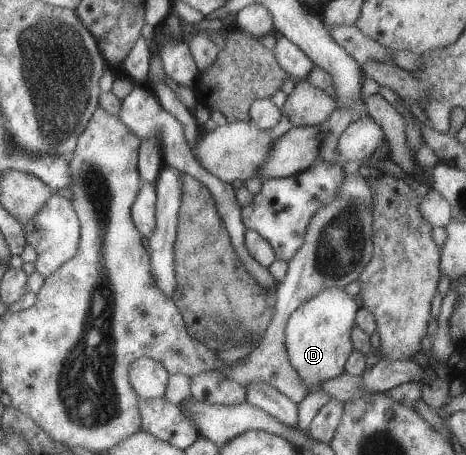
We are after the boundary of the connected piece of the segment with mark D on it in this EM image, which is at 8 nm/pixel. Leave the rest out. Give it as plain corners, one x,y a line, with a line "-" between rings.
329,288
300,305
290,317
285,331
287,355
309,391
319,389
319,385
325,380
344,373
346,361
355,351
351,332
355,327
359,308
360,305
344,289

